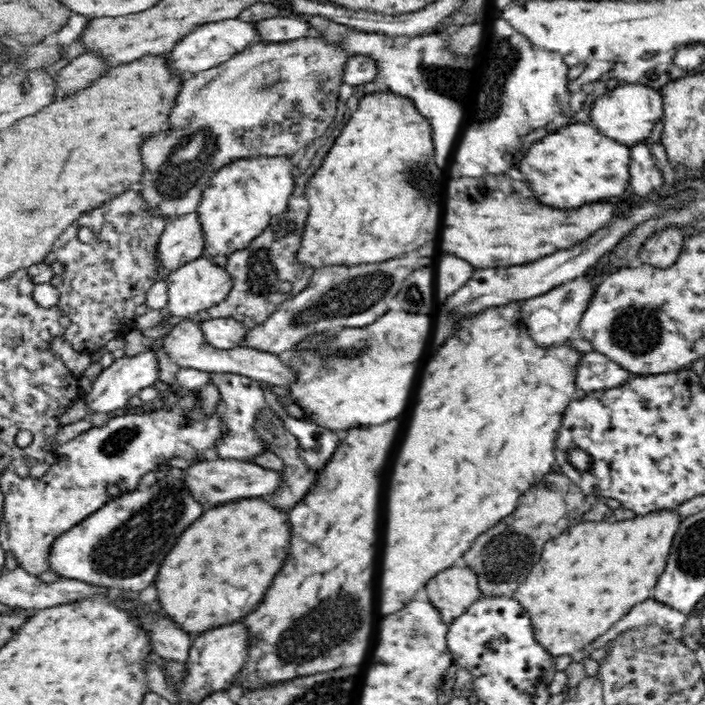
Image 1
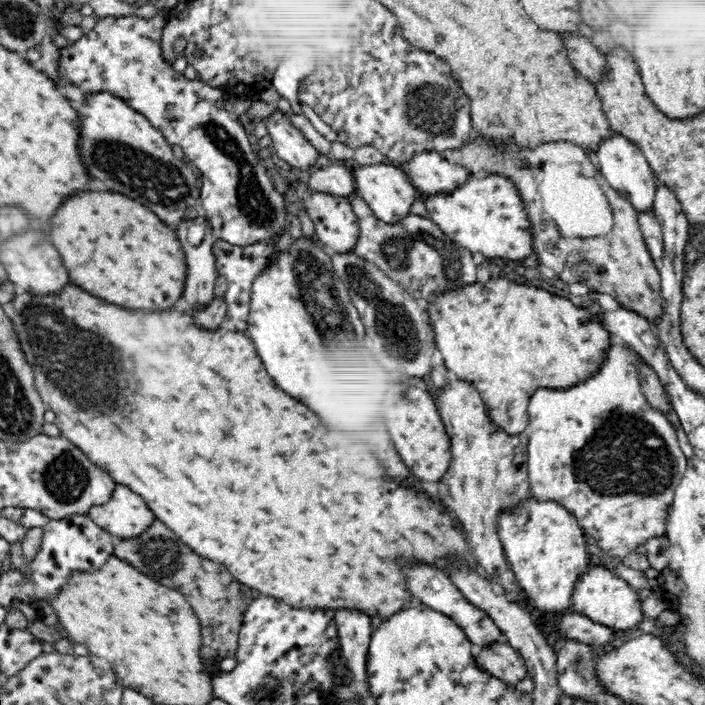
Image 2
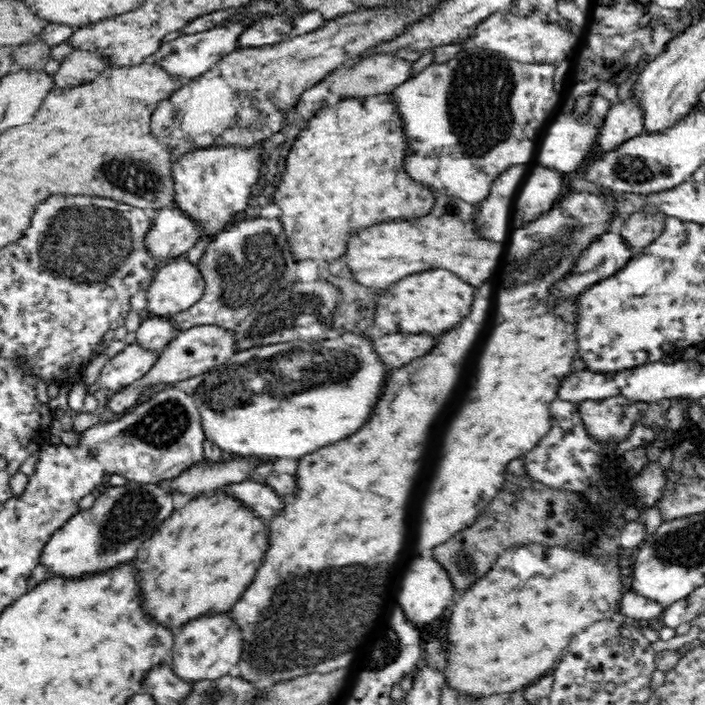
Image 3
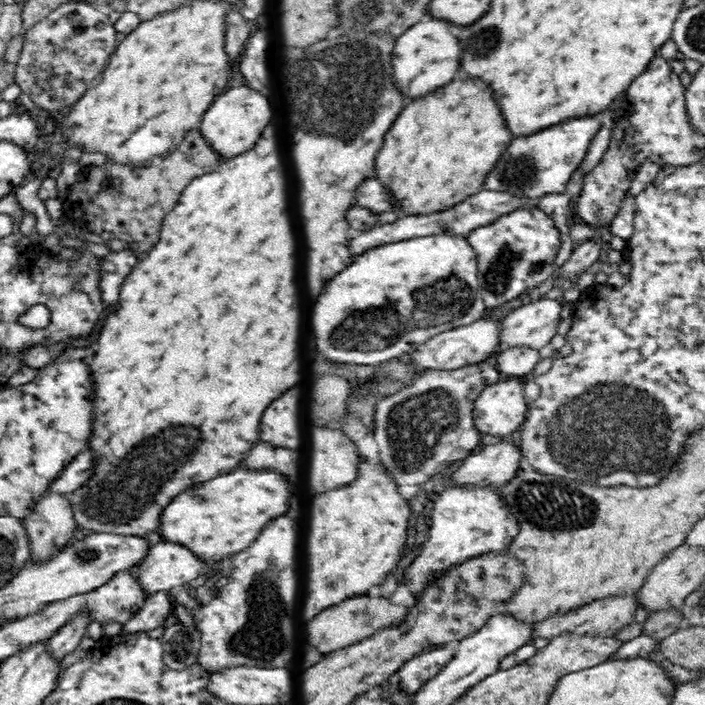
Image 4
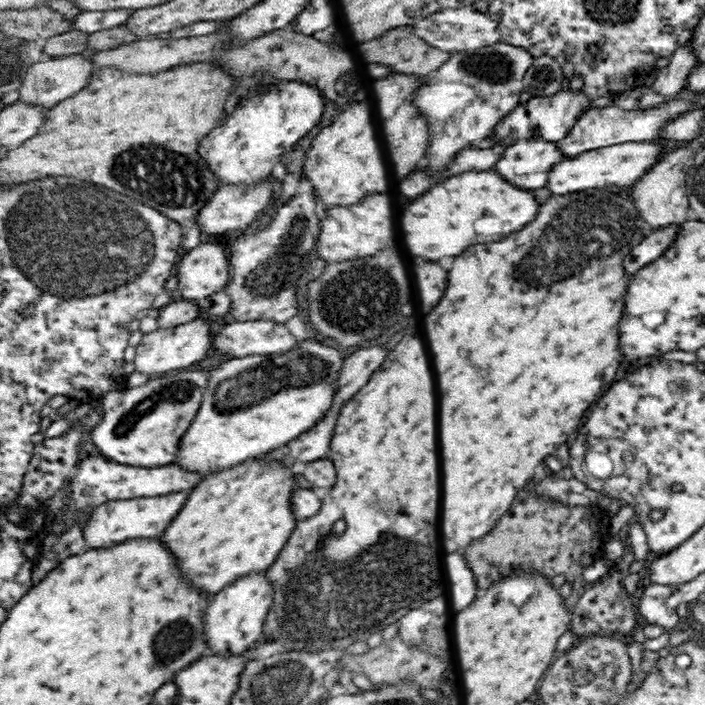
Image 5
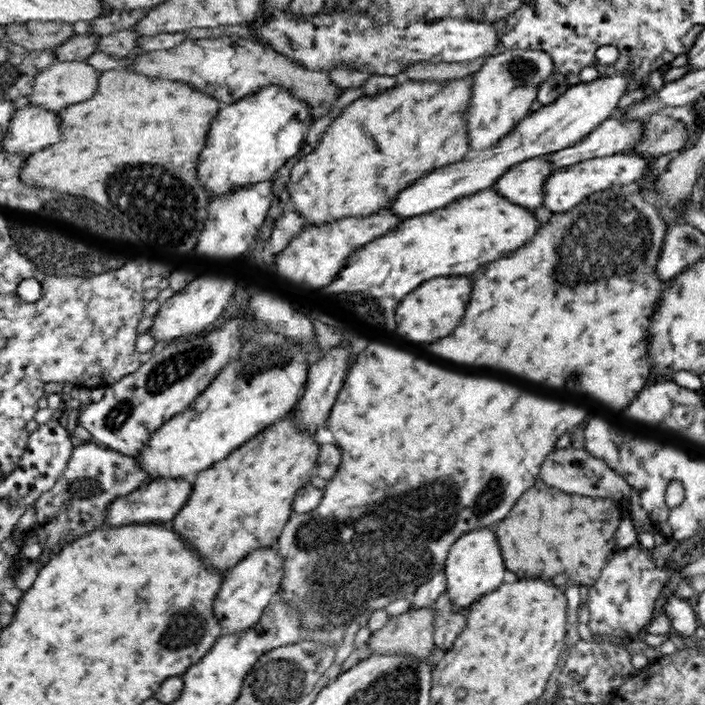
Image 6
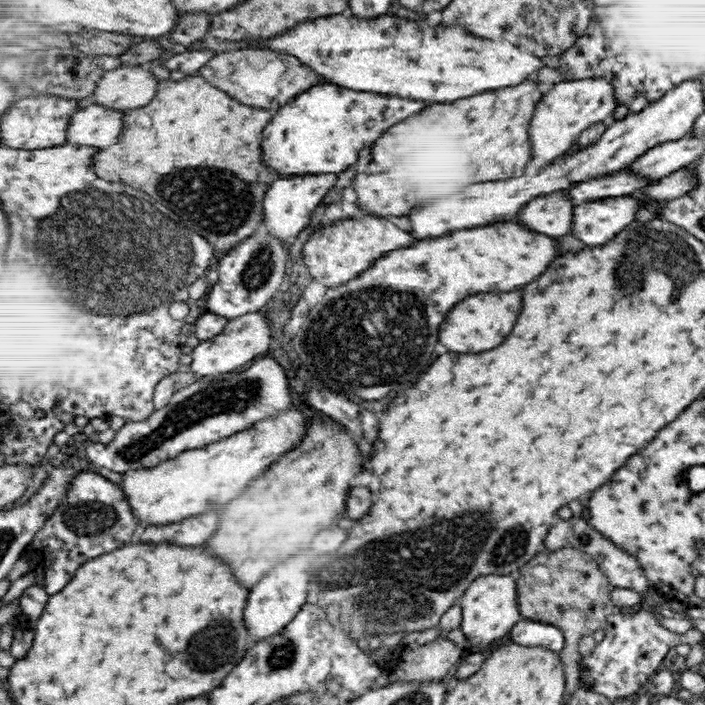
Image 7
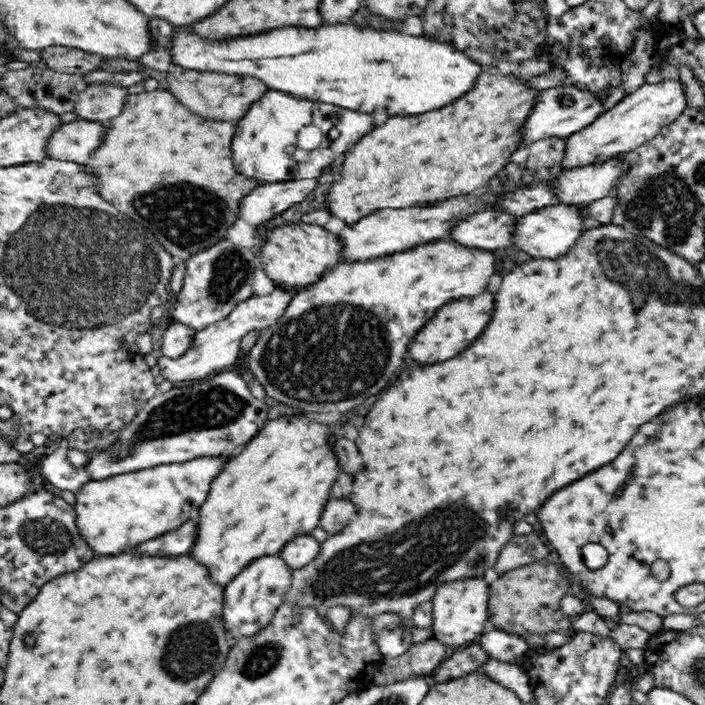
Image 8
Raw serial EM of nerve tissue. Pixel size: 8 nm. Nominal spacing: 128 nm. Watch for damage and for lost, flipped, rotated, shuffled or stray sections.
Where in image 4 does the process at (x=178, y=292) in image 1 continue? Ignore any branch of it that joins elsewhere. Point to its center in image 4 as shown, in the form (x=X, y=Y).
(x=497, y=410)

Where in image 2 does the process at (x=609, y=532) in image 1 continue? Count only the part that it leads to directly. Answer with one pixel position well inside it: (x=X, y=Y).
(x=151, y=640)

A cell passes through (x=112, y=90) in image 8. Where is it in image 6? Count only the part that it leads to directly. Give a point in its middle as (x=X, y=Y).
(x=67, y=84)

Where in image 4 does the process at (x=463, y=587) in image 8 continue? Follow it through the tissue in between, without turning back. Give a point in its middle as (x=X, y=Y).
(x=229, y=125)

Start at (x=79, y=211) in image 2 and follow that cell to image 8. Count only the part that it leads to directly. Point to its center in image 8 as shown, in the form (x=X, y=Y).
(x=278, y=489)

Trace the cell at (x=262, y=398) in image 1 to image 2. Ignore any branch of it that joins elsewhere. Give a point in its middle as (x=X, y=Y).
(x=239, y=268)

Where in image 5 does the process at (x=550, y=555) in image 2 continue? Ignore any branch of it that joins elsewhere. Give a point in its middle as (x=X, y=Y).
(x=479, y=207)

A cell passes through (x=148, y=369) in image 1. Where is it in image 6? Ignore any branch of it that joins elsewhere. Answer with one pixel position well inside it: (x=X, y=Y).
(x=204, y=301)

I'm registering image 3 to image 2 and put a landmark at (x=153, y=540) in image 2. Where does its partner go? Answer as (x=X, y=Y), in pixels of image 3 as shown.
(x=442, y=566)

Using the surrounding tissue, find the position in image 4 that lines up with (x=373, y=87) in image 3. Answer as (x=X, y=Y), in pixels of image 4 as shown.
(x=330, y=622)

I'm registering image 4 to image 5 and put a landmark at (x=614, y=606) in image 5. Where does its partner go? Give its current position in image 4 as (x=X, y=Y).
(x=49, y=127)

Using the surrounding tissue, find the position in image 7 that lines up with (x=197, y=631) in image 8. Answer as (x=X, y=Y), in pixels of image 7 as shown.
(x=232, y=617)

